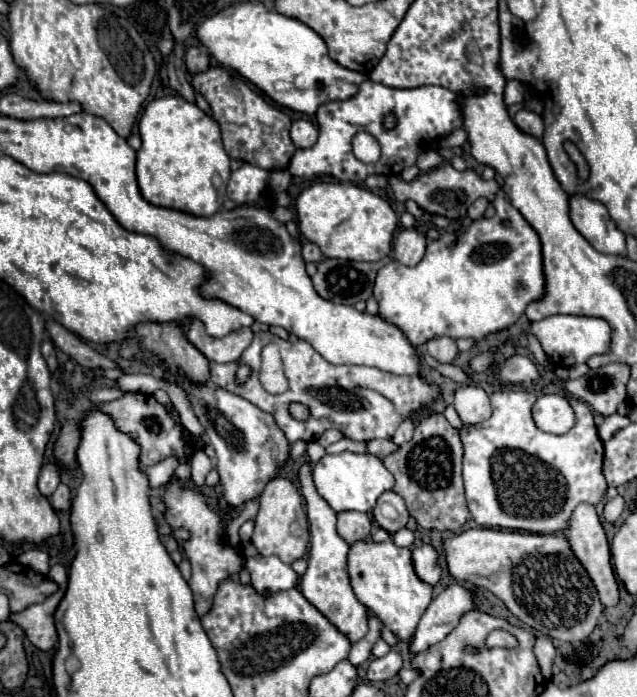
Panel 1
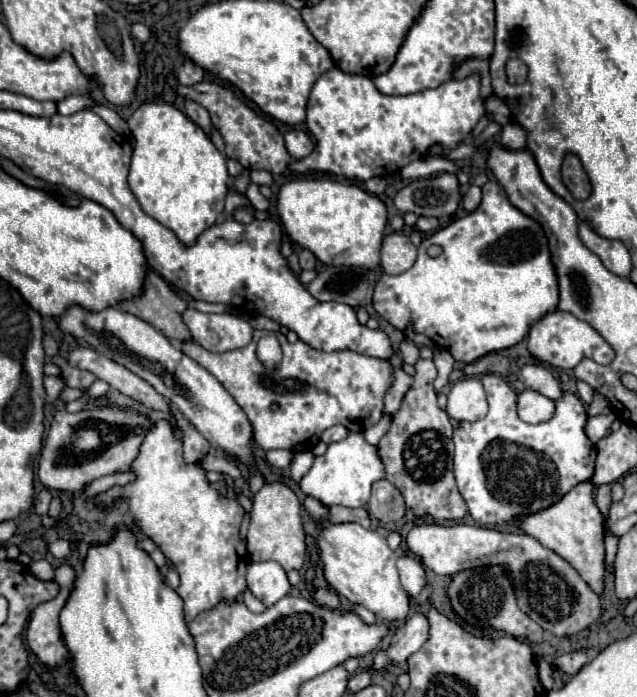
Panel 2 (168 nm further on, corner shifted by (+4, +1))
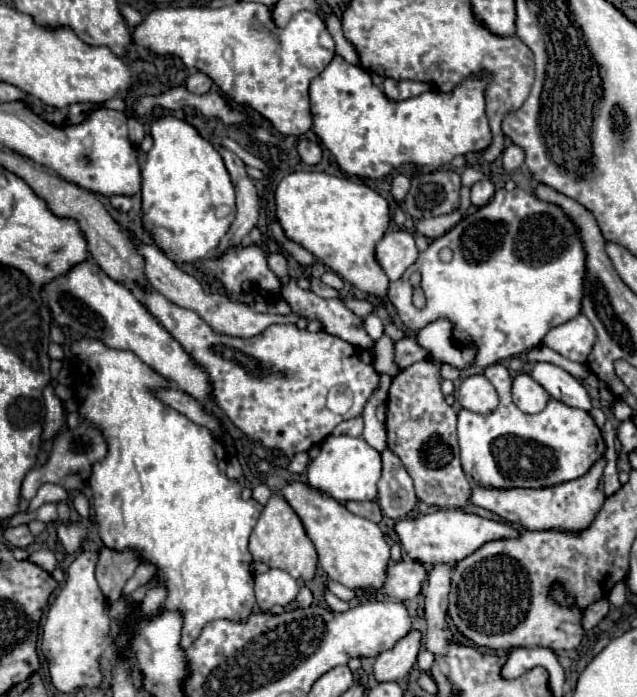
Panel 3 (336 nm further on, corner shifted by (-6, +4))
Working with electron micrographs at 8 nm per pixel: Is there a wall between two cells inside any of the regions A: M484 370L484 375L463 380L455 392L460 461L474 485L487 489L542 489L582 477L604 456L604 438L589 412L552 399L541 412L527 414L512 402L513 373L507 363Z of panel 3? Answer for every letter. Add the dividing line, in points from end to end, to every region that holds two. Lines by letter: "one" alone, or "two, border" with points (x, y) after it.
A: two, border (484, 374), (498, 395), (497, 405), (485, 414), (459, 407)

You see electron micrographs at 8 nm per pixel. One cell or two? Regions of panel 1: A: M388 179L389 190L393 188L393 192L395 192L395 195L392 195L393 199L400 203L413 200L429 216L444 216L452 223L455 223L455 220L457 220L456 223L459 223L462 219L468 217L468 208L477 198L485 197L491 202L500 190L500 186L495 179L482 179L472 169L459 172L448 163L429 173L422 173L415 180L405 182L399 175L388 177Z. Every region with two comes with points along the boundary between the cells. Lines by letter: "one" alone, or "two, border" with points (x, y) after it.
A: one

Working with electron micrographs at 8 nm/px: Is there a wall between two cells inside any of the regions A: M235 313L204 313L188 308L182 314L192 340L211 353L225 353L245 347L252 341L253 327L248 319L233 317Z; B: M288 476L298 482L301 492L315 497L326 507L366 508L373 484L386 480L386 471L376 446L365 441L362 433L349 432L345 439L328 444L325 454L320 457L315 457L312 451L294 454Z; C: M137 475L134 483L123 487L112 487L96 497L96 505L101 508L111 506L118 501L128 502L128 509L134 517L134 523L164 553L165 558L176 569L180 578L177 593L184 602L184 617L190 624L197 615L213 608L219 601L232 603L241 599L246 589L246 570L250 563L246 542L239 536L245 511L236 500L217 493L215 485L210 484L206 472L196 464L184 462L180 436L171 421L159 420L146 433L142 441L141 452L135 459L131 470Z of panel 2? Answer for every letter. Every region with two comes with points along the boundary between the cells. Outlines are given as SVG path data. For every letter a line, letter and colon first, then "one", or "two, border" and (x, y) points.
A: one
B: two, border (315, 457), (308, 471), (300, 479), (300, 482)
C: one

